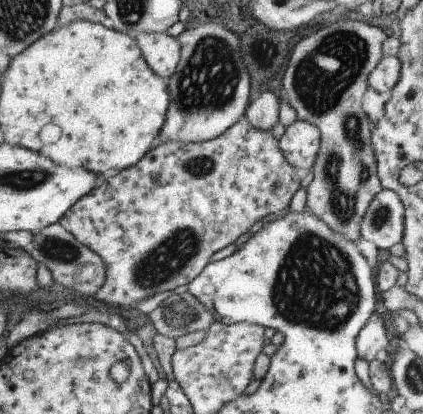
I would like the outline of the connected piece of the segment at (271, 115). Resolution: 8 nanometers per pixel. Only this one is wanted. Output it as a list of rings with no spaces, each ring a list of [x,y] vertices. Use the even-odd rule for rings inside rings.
[[[261,91],[259,96],[245,107],[244,117],[247,119],[247,124],[257,130],[270,132],[278,122],[277,103],[277,98],[271,91]]]

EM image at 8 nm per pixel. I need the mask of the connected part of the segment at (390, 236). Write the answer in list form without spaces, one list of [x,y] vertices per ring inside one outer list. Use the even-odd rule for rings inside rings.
[[[382,188],[367,205],[359,234],[377,249],[389,250],[403,238],[404,208],[394,191]]]

